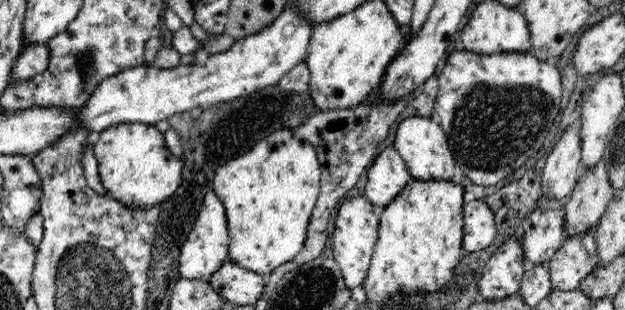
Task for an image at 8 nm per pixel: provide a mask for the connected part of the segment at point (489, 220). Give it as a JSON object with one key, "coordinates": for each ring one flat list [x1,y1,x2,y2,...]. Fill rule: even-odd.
{"coordinates":[[483,200,464,203,463,206,464,239,463,252,489,247,498,235,493,210]]}

